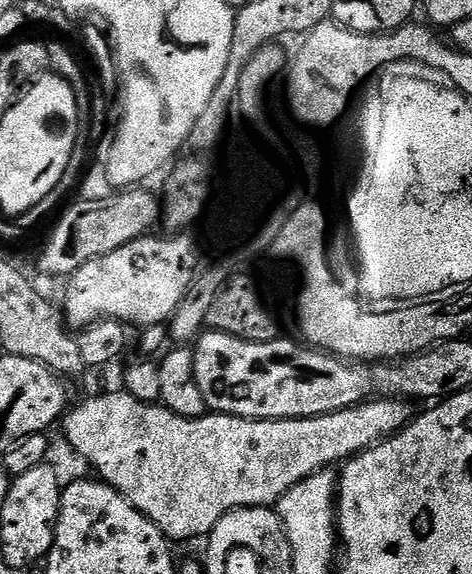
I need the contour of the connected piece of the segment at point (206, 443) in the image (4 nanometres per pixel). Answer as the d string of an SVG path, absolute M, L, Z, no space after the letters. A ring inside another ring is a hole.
M126 390L118 391L111 392L108 396L97 397L95 404L79 404L75 409L72 407L61 420L61 425L63 424L63 432L61 432L62 439L67 440L73 450L81 458L87 460L88 465L94 471L95 468L99 471L96 472L98 479L102 480L110 488L116 488L136 510L149 517L163 531L163 535L172 542L178 542L178 540L195 540L198 536L207 538L217 522L220 522L221 518L225 517L235 508L278 505L279 499L290 488L297 486L303 480L308 480L313 473L322 472L335 466L331 464L336 464L336 466L342 465L344 462L350 460L352 456L357 456L359 453L369 450L373 446L377 446L383 440L388 440L390 436L397 435L417 415L416 409L411 409L413 404L410 399L372 398L370 400L364 400L361 404L354 404L351 408L346 408L345 410L337 410L324 416L301 416L298 420L250 420L249 418L241 418L240 416L219 416L206 428L203 422L199 420L173 414L167 408L164 408L162 403L146 404L140 400L132 403L131 395Z

